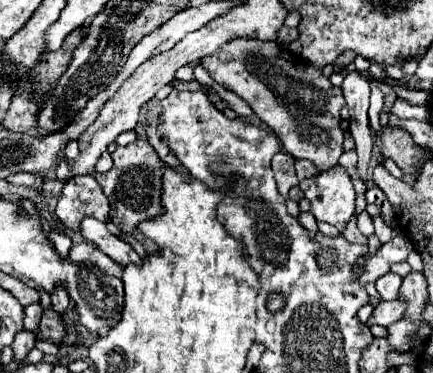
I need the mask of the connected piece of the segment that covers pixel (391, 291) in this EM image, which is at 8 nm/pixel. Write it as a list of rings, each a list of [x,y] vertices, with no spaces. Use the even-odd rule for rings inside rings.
[[[387,273],[387,275],[383,275],[383,277],[379,277],[377,281],[375,281],[375,287],[377,287],[377,291],[381,293],[381,299],[383,301],[393,301],[393,299],[397,299],[399,297],[399,285],[401,285],[401,277],[399,275],[395,275],[395,273]]]

